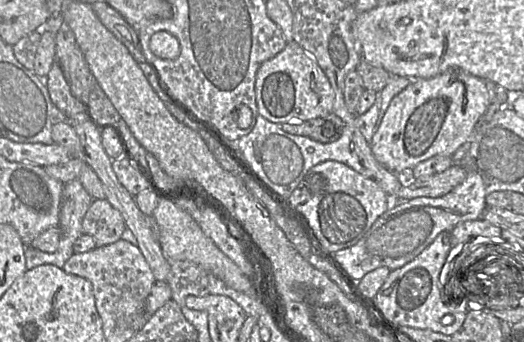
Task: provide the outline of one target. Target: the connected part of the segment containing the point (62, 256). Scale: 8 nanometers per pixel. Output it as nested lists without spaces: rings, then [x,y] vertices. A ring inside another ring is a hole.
[[[78,179],[64,184],[60,210],[60,241],[53,253],[42,252],[32,245],[25,246],[26,269],[52,264],[62,268],[74,254],[73,245],[83,234],[82,220],[94,198]]]

